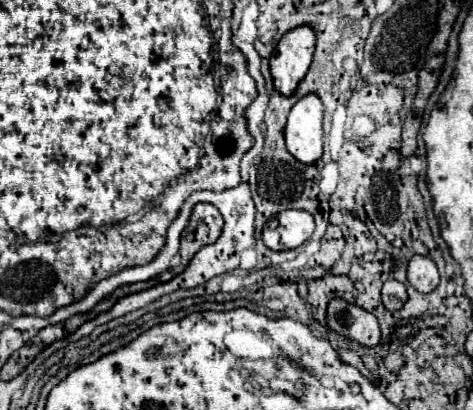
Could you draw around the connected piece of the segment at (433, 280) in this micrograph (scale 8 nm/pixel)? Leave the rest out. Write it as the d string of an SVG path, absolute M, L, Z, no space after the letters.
M414 255L408 263L408 281L420 293L434 291L440 281L434 261L428 257L422 257L422 255Z

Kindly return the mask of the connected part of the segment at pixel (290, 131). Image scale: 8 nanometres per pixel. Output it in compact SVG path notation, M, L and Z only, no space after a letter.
M306 95L292 107L284 137L300 163L314 165L322 157L322 101L316 95Z

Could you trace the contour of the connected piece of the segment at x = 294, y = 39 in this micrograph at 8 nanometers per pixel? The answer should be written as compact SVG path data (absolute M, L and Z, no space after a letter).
M304 25L288 31L276 45L270 57L270 75L274 89L284 93L284 97L290 97L306 77L314 53L314 43L314 31Z

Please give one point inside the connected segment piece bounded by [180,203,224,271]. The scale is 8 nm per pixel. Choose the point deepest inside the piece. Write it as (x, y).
(205, 225)

